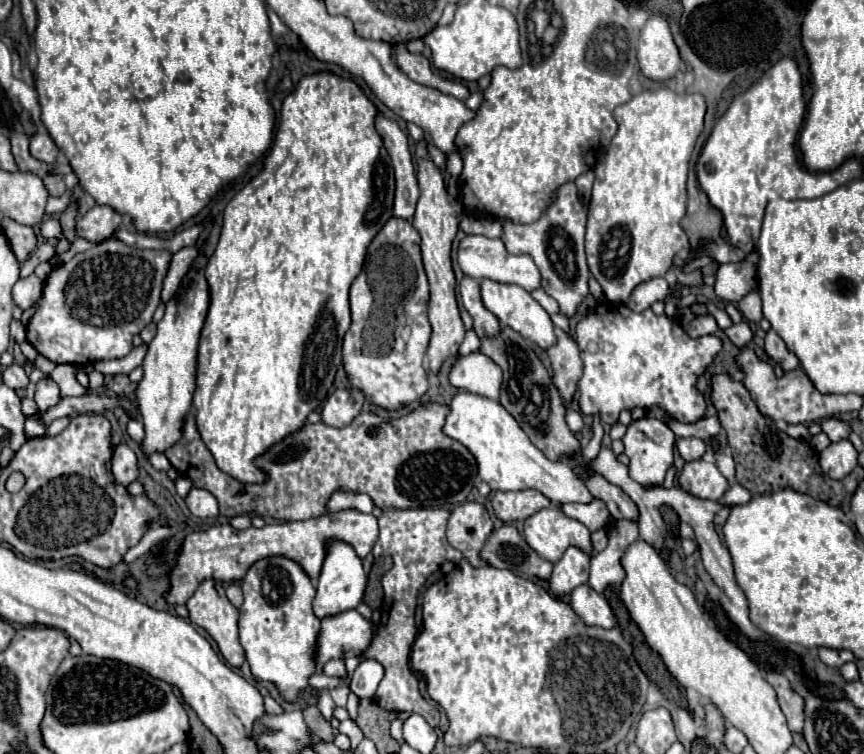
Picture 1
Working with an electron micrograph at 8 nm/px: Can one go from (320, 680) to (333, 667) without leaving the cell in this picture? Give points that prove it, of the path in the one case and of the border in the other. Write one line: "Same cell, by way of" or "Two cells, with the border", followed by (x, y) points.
Two cells, with the border (320, 669), (327, 676), (343, 677)

